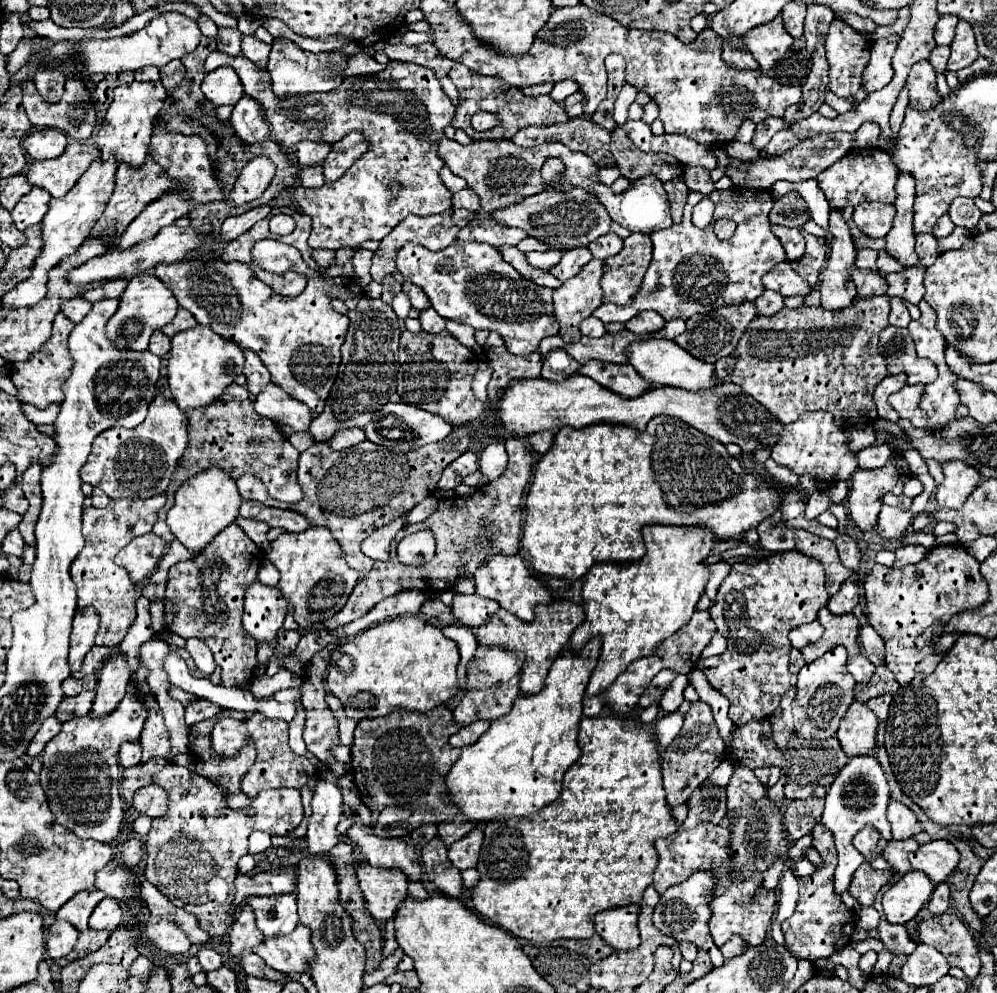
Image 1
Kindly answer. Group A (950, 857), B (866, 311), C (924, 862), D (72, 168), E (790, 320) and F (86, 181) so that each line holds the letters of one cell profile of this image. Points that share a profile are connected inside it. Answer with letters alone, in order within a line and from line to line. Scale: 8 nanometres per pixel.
A C
B E
D
F

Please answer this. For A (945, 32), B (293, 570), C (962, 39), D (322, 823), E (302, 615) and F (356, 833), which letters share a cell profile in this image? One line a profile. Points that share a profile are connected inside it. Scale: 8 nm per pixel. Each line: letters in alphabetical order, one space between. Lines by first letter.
A
B E
C
D
F

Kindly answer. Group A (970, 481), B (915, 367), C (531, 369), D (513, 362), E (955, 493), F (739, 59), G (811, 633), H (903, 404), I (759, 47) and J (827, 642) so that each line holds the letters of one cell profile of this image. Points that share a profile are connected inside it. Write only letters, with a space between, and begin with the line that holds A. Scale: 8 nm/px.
A E
B
C D
F
G
H
I
J

